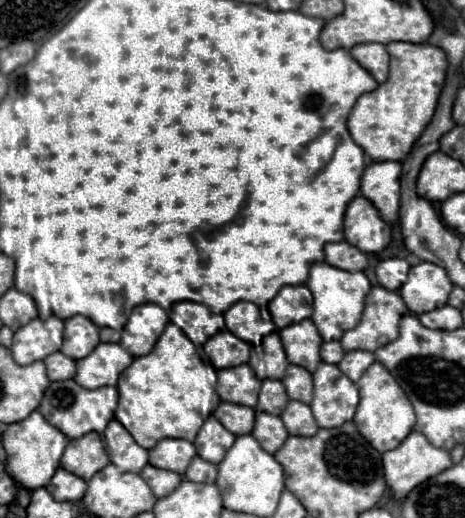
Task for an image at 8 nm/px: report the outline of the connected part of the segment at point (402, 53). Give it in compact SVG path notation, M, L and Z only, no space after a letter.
M391 42L387 44L387 52L391 56L387 82L379 84L377 90L363 94L347 120L351 138L373 162L405 160L415 140L433 118L447 72L445 52L431 44Z

